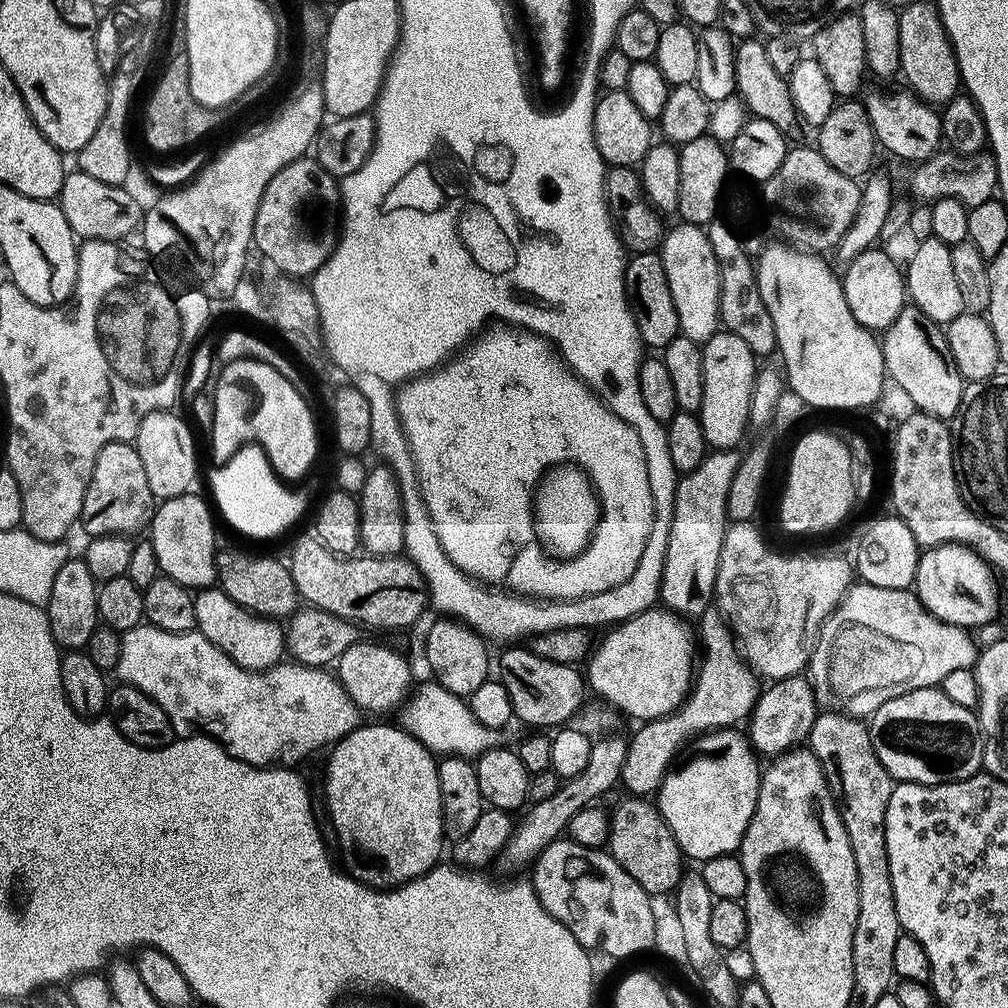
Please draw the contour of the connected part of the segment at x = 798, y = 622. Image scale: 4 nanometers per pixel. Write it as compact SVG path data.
M751 521L729 523L719 554L714 602L735 631L741 653L753 671L761 677L766 676L769 681L784 680L807 669L821 627L851 588L856 571L849 559L840 556L802 558L780 554L766 544L754 525Z

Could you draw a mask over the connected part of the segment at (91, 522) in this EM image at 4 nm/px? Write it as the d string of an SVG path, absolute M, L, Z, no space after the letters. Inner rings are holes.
M120 441L108 443L99 451L95 462L94 474L91 475L90 486L87 487L86 498L83 499L79 523L93 536L118 536L133 534L139 528L144 529L151 521L156 508L156 499L150 490L146 470L143 469L142 458L133 443Z

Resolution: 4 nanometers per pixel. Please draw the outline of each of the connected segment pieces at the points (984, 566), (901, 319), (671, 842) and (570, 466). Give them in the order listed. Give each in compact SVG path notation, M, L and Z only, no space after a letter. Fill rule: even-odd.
M939 544L937 548L924 548L919 553L914 591L922 606L927 612L934 614L934 618L953 624L955 628L973 630L972 628L980 628L983 624L990 623L999 614L999 582L1001 583L992 565L987 564L973 548L967 548L965 544Z
M907 305L899 312L895 322L885 329L881 348L887 377L910 394L917 409L950 420L957 412L966 381L949 352L943 327L927 318L915 305Z
M627 797L610 814L608 851L651 896L673 893L682 881L684 856L659 807L645 797Z
M578 460L568 462L558 472L550 472L550 490L542 490L542 496L536 500L540 504L540 512L538 512L538 522L534 524L534 532L538 538L536 542L556 548L556 550L548 548L546 556L554 552L556 554L554 560L560 562L560 552L562 552L562 558L576 562L578 558L588 554L588 550L596 540L596 524L604 524L604 500L598 498L599 496L600 486L596 484L592 472Z

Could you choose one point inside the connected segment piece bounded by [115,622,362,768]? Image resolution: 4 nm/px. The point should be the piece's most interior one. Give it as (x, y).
(273, 718)

